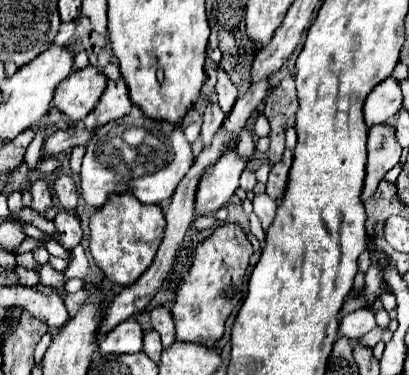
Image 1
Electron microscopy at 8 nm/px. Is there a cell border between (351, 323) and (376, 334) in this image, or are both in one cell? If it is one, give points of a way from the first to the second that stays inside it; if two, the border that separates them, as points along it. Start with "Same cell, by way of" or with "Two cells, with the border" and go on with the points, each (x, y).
Two cells, with the border (353, 343), (377, 327)

